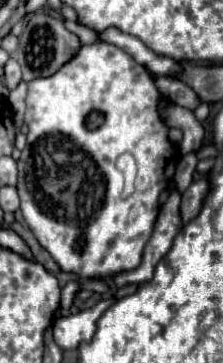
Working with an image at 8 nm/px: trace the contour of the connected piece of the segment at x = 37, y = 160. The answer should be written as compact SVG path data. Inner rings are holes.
M95 42L95 44L83 44L79 48L79 52L67 62L63 64L53 76L49 78L35 78L31 80L27 90L27 112L25 112L25 122L29 126L27 132L27 146L21 152L19 158L19 198L21 198L21 212L25 222L29 224L31 232L35 234L35 238L39 240L39 244L55 258L55 262L59 264L61 270L65 272L75 272L81 278L95 278L95 276L113 276L121 270L133 270L141 264L141 254L145 244L149 242L153 228L155 228L155 220L159 214L159 198L161 194L167 190L169 182L173 180L177 162L179 162L179 150L177 146L169 140L169 126L163 122L163 118L159 116L161 110L161 102L165 100L165 96L161 94L161 90L155 86L153 76L145 70L145 66L137 64L131 54L127 54L125 50L121 50L119 46L113 46L109 42ZM121 154L131 154L137 162L137 180L135 180L135 192L129 198L123 198L123 174L121 170L117 170L115 162Z

